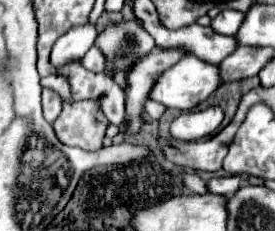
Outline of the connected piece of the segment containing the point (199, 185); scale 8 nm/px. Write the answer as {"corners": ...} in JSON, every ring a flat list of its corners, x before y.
{"corners":[[188,173,188,177,186,177,184,181,186,181,186,185,188,185,192,191,196,191,196,193,208,193,206,181,198,179,198,175,194,175,194,173]]}

